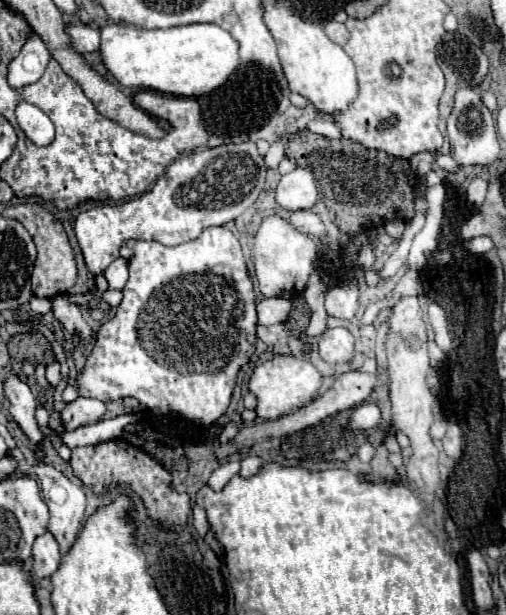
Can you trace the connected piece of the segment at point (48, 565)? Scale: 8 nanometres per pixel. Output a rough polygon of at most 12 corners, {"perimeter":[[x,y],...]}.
{"perimeter":[[50,530],[36,538],[32,570],[50,578],[60,564],[60,548]]}

